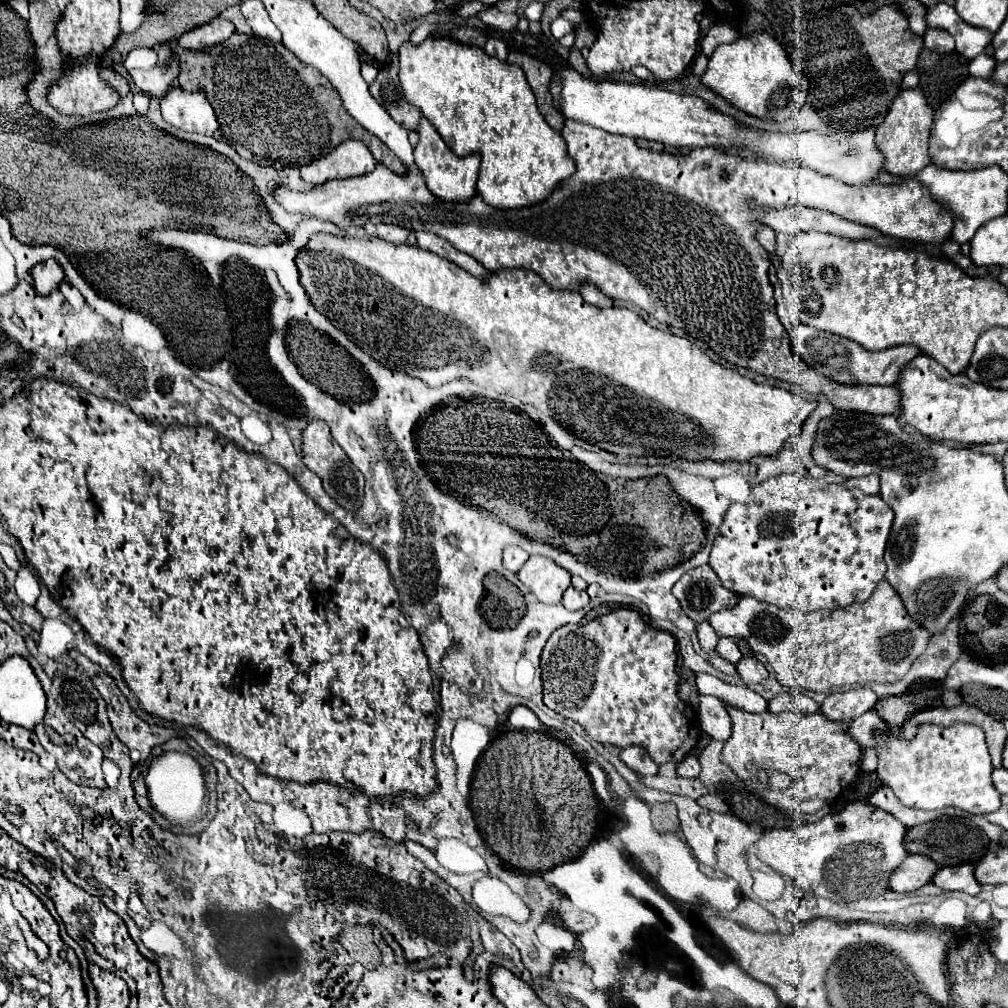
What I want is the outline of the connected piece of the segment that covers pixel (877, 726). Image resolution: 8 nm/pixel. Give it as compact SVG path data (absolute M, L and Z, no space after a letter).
M873 709L863 713L861 717L857 717L851 723L851 733L853 733L855 741L861 741L863 747L875 747L877 745L875 731L883 731L887 735L889 733L889 725L885 725L883 719L877 717L877 713Z

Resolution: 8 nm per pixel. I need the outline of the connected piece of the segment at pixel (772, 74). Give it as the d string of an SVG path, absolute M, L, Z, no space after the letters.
M755 33L729 45L719 45L709 57L701 83L739 111L777 123L789 119L797 107L805 105L807 97L805 77L801 77L793 65L789 65L789 55L769 33Z

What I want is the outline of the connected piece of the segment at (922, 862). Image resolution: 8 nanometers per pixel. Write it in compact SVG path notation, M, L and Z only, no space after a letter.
M909 855L889 877L889 889L895 893L911 893L919 887L927 885L935 873L937 865L929 861L929 857Z

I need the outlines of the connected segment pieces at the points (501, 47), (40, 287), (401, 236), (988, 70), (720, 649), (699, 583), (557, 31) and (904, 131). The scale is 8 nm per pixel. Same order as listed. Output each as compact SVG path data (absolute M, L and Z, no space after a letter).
M489 37L489 39L485 41L483 51L485 51L489 57L497 57L499 61L505 61L505 59L507 59L507 47L505 47L505 43L503 43L501 39L497 39L497 37Z
M47 259L43 263L37 263L31 269L33 275L33 285L41 295L49 295L53 289L57 289L61 285L61 281L65 279L63 269L59 267L59 263L55 259Z
M367 225L365 231L371 237L379 237L379 239L389 241L389 243L395 243L395 245L405 243L407 241L407 235L409 235L409 229L399 227L399 225Z
M987 53L977 55L977 57L969 63L969 73L971 73L973 77L983 77L983 79L987 79L987 77L991 77L993 69L995 69L995 59L989 57Z
M719 637L715 651L719 657L723 657L729 663L737 663L741 659L741 651L739 651L735 639L731 639L731 637Z
M707 565L683 573L671 593L681 603L683 613L693 621L705 621L715 611L727 609L741 599L737 593L721 589L721 581L717 581L717 575Z
M557 17L557 19L553 19L551 21L551 35L555 37L555 39L561 39L565 33L569 33L571 29L573 29L573 25L569 23L569 21L565 21L563 17Z
M909 89L897 95L885 121L875 131L875 145L877 145L877 151L881 151L885 157L887 173L913 177L931 163L931 157L927 151L931 125L933 125L933 109L927 107L927 101L925 97L921 97L919 89Z

